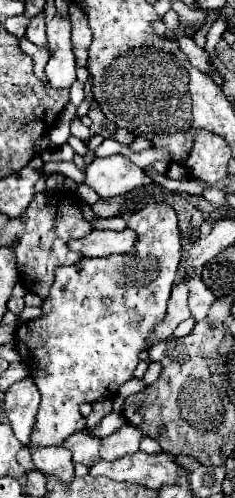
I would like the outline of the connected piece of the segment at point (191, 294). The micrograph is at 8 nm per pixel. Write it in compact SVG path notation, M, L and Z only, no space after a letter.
M194 276L188 282L188 308L196 320L202 320L216 296L204 286L200 276Z

